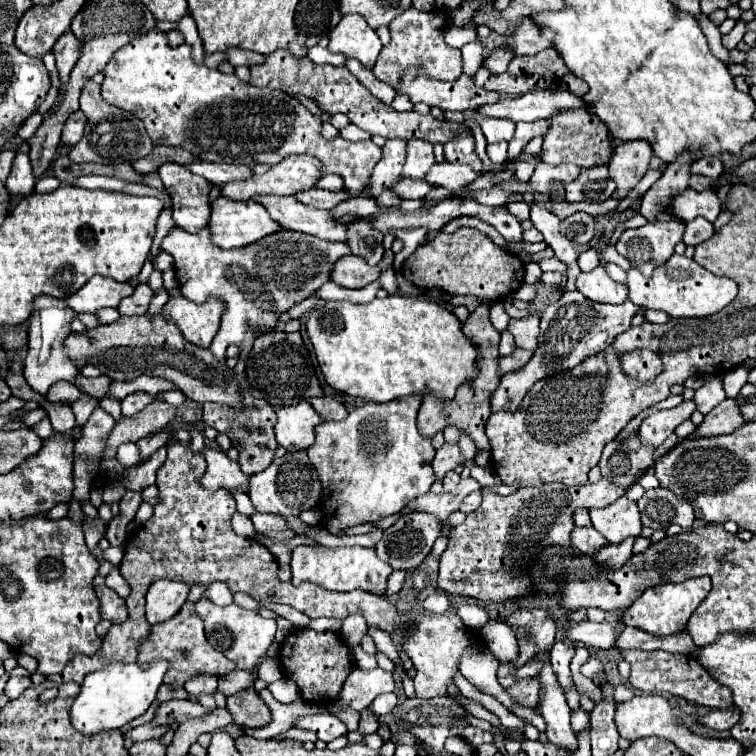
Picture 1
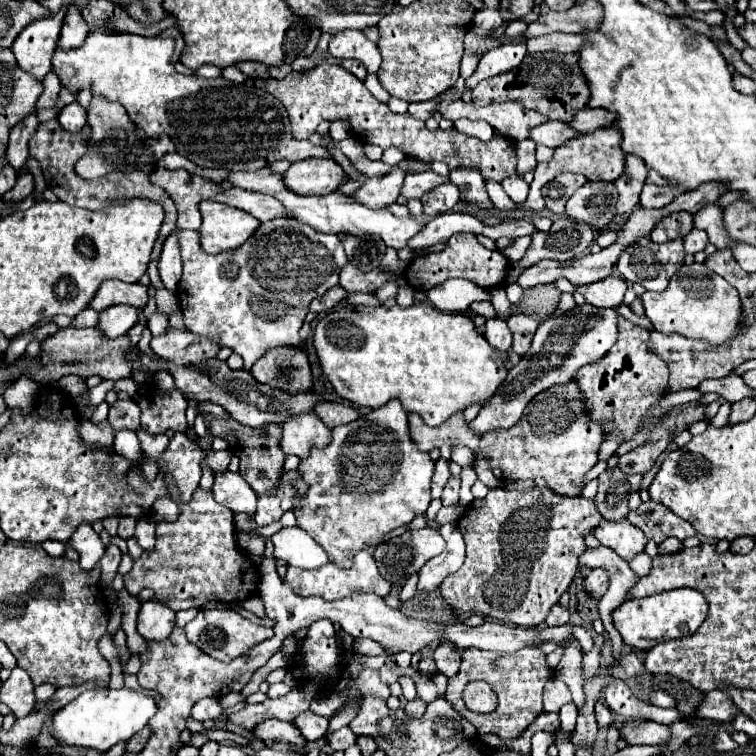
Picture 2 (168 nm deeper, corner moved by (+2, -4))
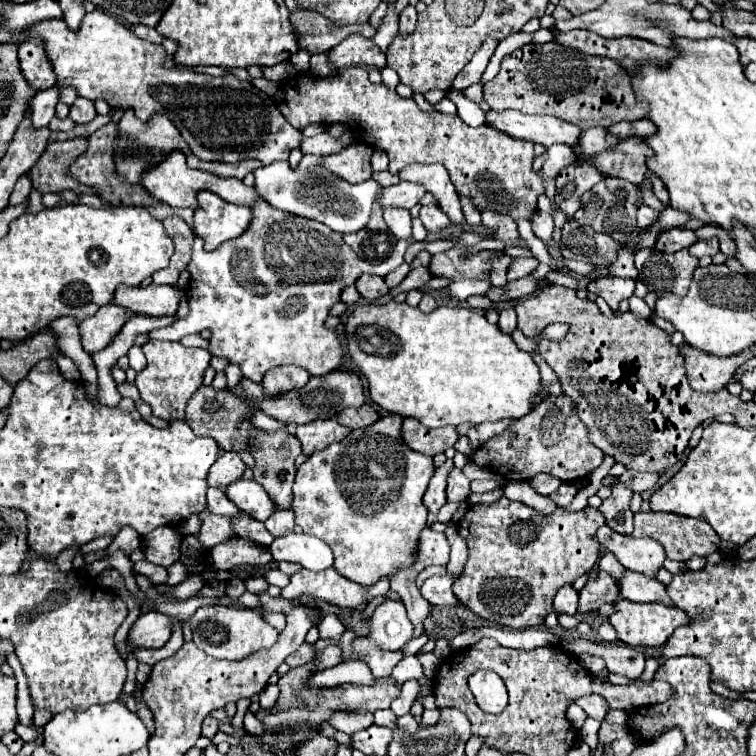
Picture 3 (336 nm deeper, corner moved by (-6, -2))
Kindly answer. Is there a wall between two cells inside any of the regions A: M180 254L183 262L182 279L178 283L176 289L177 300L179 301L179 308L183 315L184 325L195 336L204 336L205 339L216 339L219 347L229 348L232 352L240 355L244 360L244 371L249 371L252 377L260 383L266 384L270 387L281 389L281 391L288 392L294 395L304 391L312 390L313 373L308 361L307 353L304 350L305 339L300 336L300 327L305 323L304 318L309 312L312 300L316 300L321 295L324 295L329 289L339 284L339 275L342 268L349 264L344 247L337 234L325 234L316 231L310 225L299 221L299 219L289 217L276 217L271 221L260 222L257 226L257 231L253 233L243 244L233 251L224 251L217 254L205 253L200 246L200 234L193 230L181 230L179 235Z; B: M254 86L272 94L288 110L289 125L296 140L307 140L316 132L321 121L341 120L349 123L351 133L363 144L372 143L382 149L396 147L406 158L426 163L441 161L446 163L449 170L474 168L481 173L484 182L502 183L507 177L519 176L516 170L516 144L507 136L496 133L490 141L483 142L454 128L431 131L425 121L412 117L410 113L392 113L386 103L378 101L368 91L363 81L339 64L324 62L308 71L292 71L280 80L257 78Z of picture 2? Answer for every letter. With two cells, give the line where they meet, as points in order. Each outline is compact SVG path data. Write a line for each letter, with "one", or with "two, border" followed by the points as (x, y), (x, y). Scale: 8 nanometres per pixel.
A: two, border (303, 349), (301, 347), (270, 348), (249, 371)
B: one

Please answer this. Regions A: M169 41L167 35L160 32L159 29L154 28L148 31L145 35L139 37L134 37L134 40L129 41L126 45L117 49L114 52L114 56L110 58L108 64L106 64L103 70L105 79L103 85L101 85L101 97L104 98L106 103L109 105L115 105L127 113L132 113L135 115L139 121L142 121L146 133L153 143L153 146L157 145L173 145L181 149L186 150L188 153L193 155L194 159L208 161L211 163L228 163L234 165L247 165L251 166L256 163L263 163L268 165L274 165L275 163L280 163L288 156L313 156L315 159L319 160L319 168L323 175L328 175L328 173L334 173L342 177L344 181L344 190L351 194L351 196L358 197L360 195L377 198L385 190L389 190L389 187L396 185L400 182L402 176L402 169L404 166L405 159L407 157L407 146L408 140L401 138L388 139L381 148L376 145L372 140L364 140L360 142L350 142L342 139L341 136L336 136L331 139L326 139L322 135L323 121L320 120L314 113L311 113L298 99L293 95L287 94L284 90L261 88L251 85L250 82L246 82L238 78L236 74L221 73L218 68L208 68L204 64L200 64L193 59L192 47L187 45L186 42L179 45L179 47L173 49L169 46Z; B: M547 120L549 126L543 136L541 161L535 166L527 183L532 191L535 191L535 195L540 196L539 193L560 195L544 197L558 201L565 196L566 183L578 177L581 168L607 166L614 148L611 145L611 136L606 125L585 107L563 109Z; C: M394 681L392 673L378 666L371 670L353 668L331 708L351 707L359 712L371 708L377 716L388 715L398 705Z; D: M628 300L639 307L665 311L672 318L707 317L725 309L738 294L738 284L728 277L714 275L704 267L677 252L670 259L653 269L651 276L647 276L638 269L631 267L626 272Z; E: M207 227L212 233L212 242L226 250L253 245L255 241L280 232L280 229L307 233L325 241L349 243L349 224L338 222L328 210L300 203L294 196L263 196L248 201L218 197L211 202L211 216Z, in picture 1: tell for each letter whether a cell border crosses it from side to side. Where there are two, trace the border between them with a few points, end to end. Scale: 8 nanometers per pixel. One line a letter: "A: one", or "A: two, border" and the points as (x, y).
A: two, border (381, 148), (381, 156), (370, 172), (365, 195)
B: two, border (541, 160), (543, 159), (551, 164), (572, 162), (580, 168)
C: two, border (394, 692), (391, 690), (383, 692), (371, 703), (370, 707)
D: one
E: two, border (257, 200), (269, 214), (283, 228)

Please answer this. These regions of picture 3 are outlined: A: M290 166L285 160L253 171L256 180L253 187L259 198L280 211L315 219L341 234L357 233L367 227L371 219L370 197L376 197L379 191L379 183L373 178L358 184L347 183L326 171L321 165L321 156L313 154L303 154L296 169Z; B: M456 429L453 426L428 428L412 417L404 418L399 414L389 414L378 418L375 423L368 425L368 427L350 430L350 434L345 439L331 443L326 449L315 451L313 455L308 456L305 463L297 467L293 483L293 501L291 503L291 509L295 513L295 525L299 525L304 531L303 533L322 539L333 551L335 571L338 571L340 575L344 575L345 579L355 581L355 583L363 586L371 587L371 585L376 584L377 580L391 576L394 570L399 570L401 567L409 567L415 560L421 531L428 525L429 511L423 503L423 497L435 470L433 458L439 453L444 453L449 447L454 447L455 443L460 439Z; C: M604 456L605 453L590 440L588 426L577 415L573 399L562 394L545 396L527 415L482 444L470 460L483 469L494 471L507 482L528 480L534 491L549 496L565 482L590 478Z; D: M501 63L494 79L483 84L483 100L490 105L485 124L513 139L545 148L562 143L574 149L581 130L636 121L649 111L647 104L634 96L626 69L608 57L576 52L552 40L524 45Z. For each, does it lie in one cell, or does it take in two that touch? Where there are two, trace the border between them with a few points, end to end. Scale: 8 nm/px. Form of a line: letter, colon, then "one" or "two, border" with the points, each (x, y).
A: one
B: two, border (404, 418), (401, 425), (403, 440), (412, 449), (428, 454), (432, 458)
C: two, border (528, 480), (539, 472), (545, 472), (565, 481)
D: two, border (490, 109), (516, 109), (528, 114), (551, 114), (572, 122), (581, 129)

